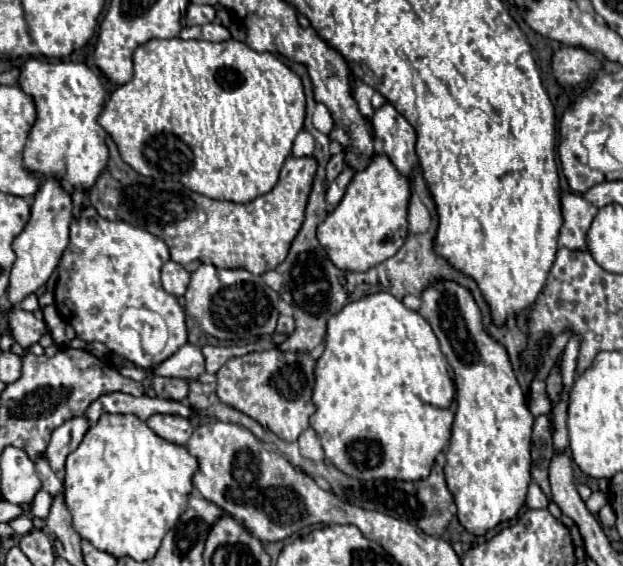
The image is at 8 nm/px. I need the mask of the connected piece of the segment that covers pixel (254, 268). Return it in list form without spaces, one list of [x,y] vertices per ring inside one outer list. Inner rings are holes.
[[[110,138],[108,148],[108,166],[88,192],[90,204],[108,220],[128,220],[128,224],[136,224],[164,240],[170,250],[170,258],[182,264],[189,273],[209,261],[216,268],[246,268],[260,276],[284,262],[284,256],[288,254],[288,248],[304,220],[308,192],[312,190],[318,166],[314,158],[288,156],[276,186],[268,194],[258,196],[248,204],[234,204],[226,200],[210,200],[184,188],[180,182],[140,176],[124,164]]]

